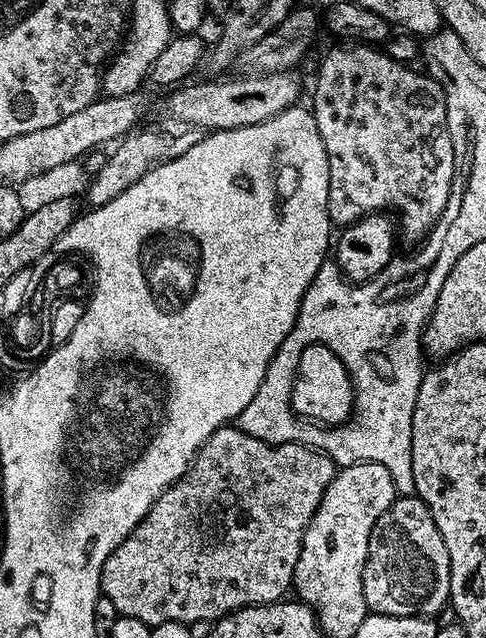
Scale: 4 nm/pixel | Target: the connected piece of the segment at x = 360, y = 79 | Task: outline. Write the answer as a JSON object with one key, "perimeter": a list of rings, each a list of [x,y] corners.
{"perimeter":[[[335,45],[331,52],[319,63],[319,76],[315,79],[315,107],[313,114],[317,121],[317,133],[321,133],[321,141],[325,141],[325,153],[329,161],[329,201],[327,202],[327,217],[332,224],[345,228],[367,215],[375,212],[395,212],[403,218],[401,235],[411,243],[418,244],[426,238],[433,225],[445,213],[445,205],[449,201],[449,193],[453,185],[455,162],[453,161],[453,141],[449,137],[447,124],[447,93],[442,83],[430,73],[422,70],[414,71],[403,63],[398,63],[391,55],[386,55],[383,49],[371,45]]]}

